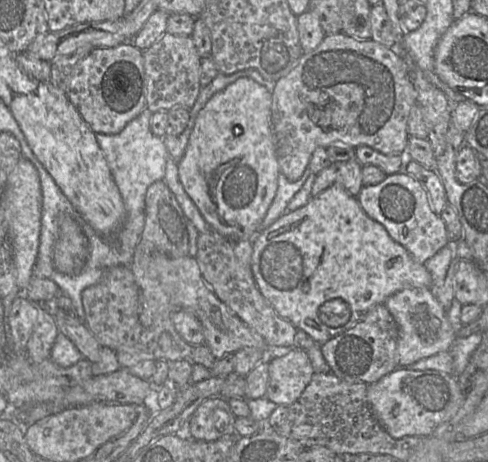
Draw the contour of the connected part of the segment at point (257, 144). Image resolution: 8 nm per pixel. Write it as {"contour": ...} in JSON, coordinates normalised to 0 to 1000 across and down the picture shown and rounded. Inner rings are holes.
{"contour":[[[490,169],[455,197],[439,203],[395,258],[387,305],[375,340],[365,346],[365,381],[379,416],[393,431],[418,476],[434,498],[463,515],[516,519],[535,498],[535,481],[555,444],[570,405],[574,364],[566,340],[564,305],[555,271],[557,199],[510,169]]]}

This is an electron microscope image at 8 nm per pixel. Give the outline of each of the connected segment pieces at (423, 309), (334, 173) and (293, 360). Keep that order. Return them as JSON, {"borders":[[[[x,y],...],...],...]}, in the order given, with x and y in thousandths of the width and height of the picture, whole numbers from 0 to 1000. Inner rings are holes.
{"borders":[[[[879,623],[826,626],[793,645],[787,660],[816,706],[818,794],[836,794],[867,775],[924,755],[936,723],[906,658]]],[[[732,346],[680,353],[645,379],[637,426],[682,400],[701,403],[717,422],[730,426],[746,405],[740,366],[742,357]]],[[[609,747],[586,764],[557,768],[543,859],[568,877],[594,879],[615,859],[641,810],[629,760]]]]}

